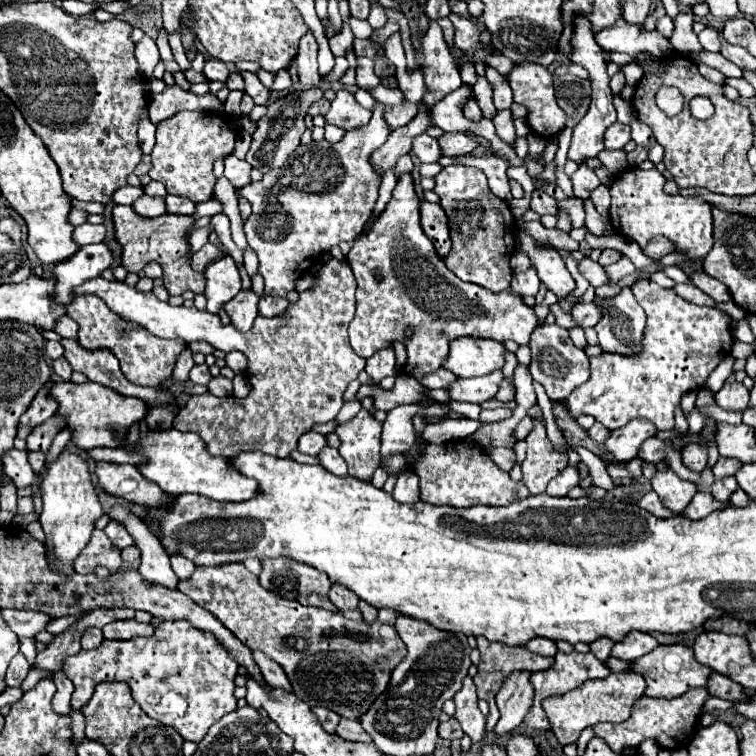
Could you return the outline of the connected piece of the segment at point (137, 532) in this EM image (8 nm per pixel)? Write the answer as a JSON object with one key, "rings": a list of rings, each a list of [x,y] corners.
{"rings":[[[121,505],[113,507],[109,515],[111,515],[111,519],[115,519],[127,527],[131,537],[135,539],[135,545],[141,549],[141,573],[139,575],[143,575],[143,579],[147,579],[147,583],[159,583],[161,587],[177,589],[179,579],[171,569],[167,551],[163,549],[159,539],[143,525],[143,521],[139,517],[135,519],[135,515]]]}

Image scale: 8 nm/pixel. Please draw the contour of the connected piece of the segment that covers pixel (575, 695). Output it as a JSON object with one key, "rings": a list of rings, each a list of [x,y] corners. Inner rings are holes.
{"rings":[[[635,671],[609,673],[605,679],[589,679],[587,683],[581,683],[577,689],[565,695],[555,695],[545,699],[543,709],[551,721],[551,729],[557,735],[559,743],[567,745],[577,741],[587,725],[595,725],[601,721],[609,723],[625,721],[631,715],[631,707],[635,705],[635,701],[645,695],[645,687],[647,687],[645,679]]]}

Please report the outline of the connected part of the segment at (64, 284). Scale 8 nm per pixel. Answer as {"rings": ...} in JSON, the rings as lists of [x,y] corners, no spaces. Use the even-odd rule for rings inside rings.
{"rings":[[[103,243],[81,247],[75,255],[71,255],[71,259],[65,259],[63,263],[55,265],[55,279],[57,279],[55,301],[67,303],[71,299],[71,291],[77,285],[81,285],[87,279],[99,277],[99,273],[109,265],[111,265],[111,251]]]}

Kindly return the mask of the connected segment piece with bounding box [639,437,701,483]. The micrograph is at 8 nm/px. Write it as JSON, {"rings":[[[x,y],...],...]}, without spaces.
{"rings":[[[651,437],[647,439],[647,443],[643,443],[643,447],[639,447],[639,457],[643,461],[649,461],[649,463],[659,463],[659,461],[667,461],[669,467],[681,477],[681,479],[689,479],[693,483],[699,481],[701,473],[687,469],[683,463],[681,463],[681,455],[673,451],[673,447],[667,447],[663,441],[659,441],[657,437]]]}

